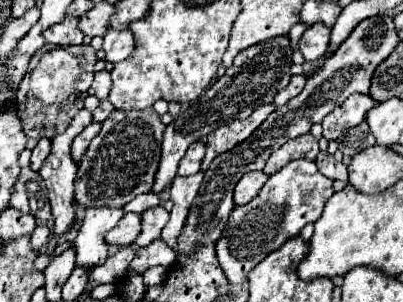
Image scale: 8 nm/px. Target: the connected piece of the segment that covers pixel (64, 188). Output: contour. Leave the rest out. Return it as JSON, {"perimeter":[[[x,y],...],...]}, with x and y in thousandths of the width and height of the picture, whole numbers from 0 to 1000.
{"perimeter":[[[201,361],[181,394],[176,407],[166,414],[166,427],[146,447],[136,447],[127,460],[127,507],[117,513],[117,526],[107,533],[97,573],[117,613],[117,632],[122,632],[122,672],[127,672],[127,699],[132,699],[132,732],[136,732],[136,752],[132,752],[132,772],[136,778],[151,778],[161,772],[181,732],[186,732],[186,699],[181,699],[181,593],[186,593],[186,573],[191,573],[191,540],[181,533],[176,520],[176,467],[186,460],[186,447],[196,447],[216,414],[226,407],[226,368],[216,361]]]}

